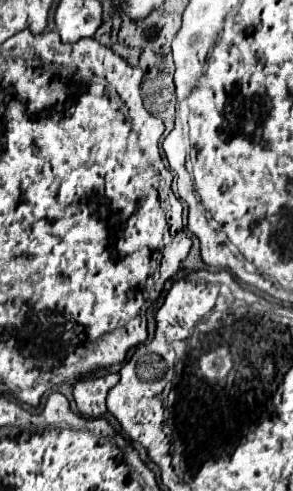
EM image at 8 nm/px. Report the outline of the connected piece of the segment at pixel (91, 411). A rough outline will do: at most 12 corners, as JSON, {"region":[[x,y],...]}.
{"region":[[119,374],[83,378],[73,396],[85,418],[107,414],[105,398]]}

